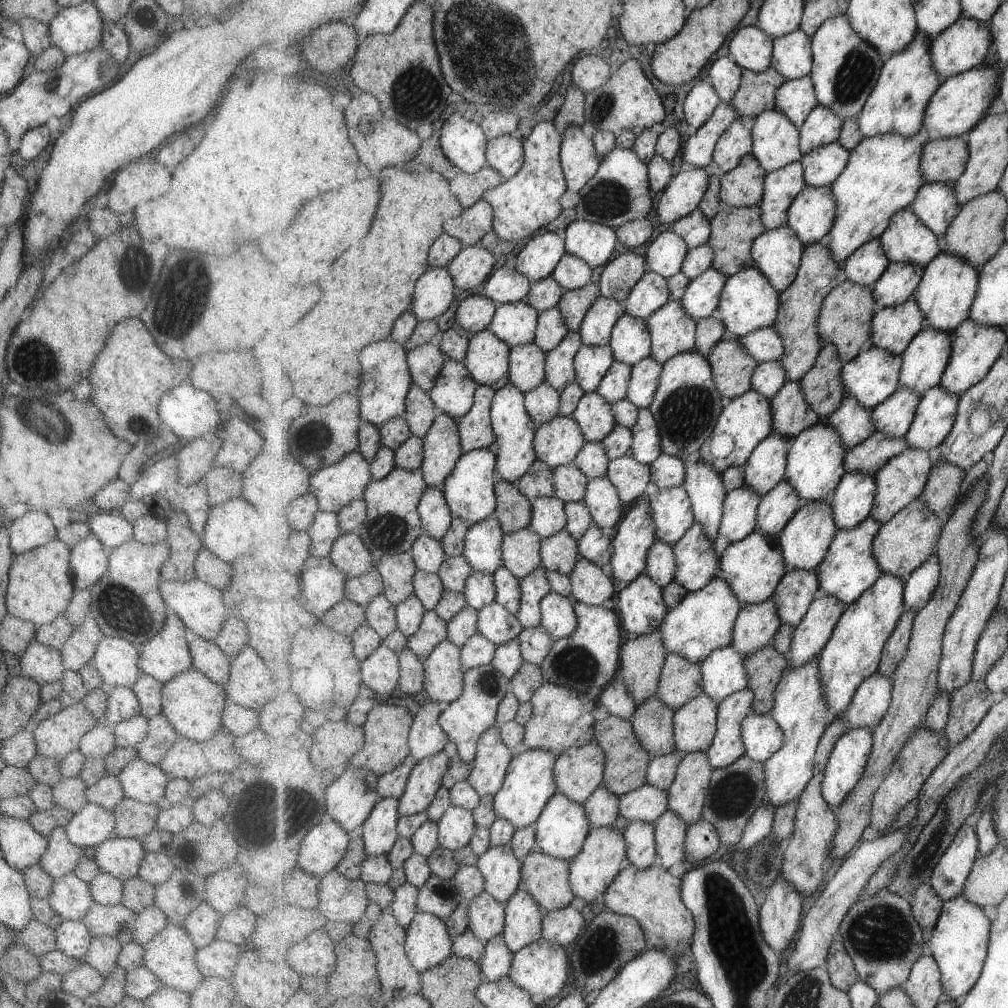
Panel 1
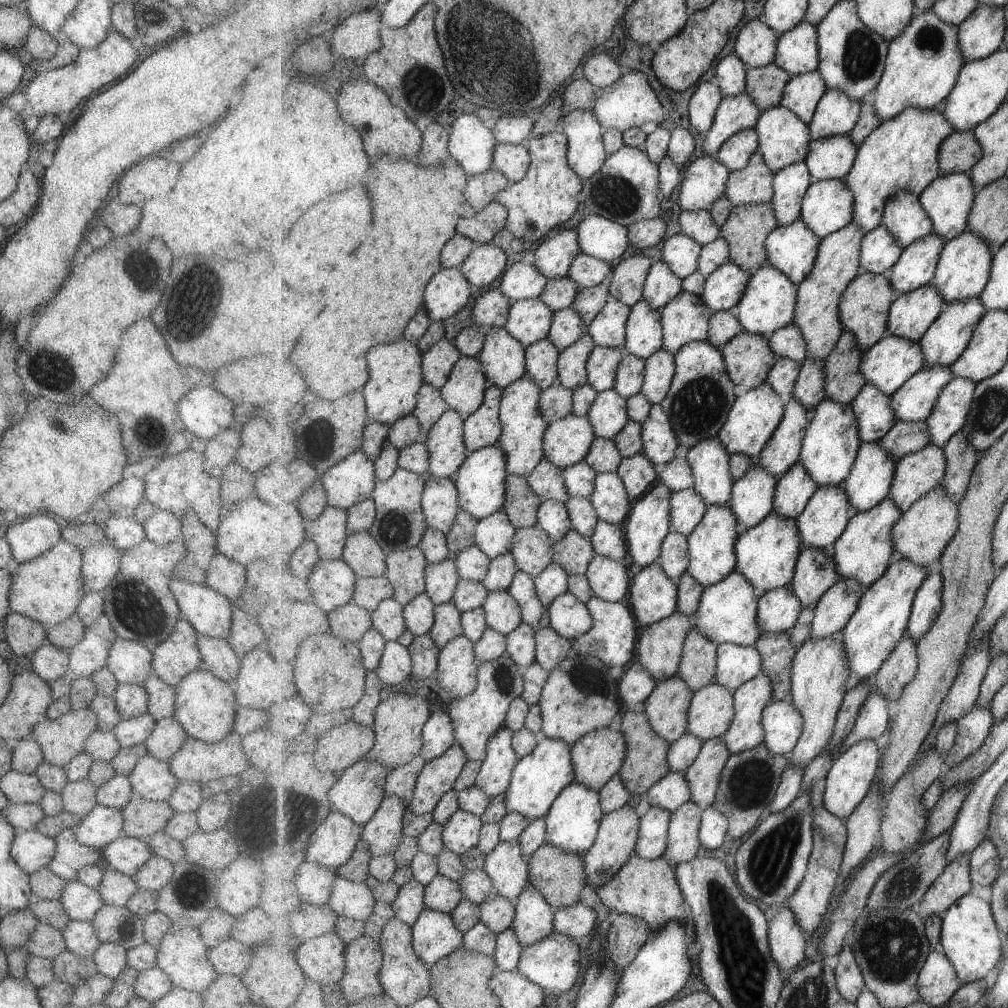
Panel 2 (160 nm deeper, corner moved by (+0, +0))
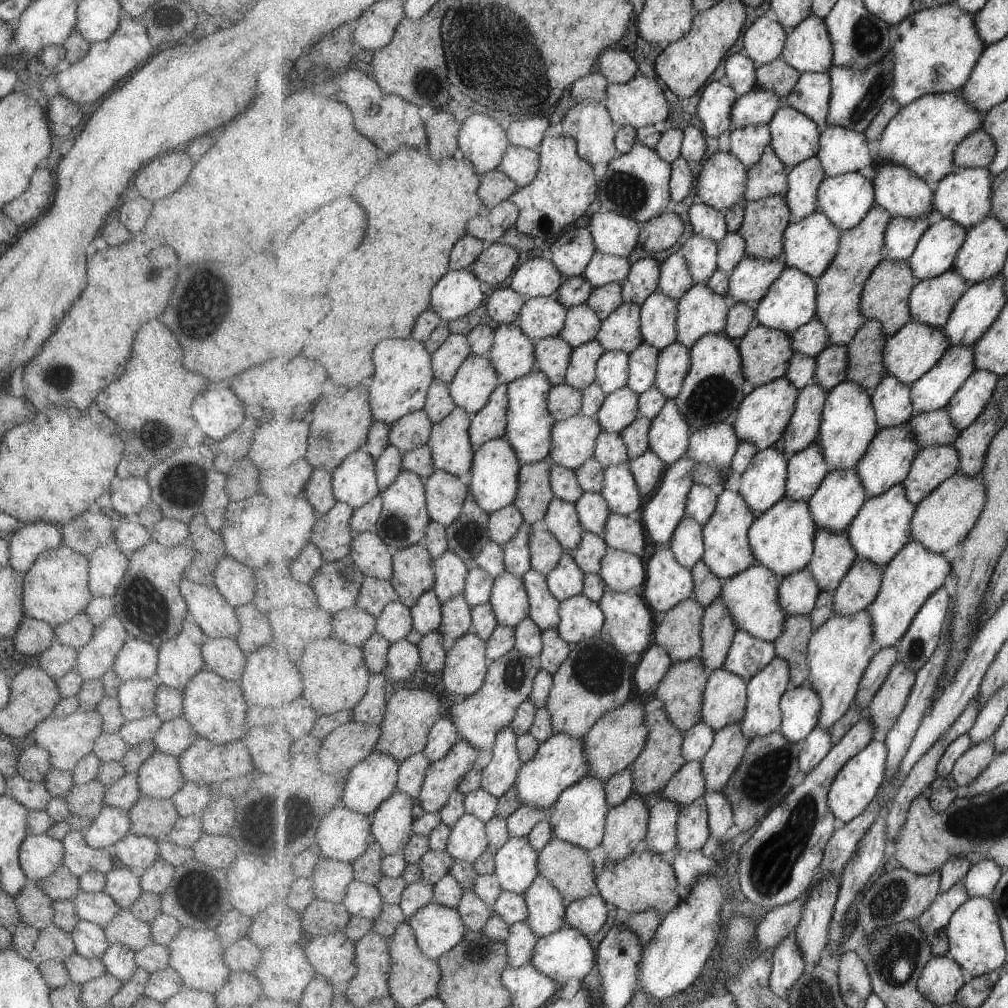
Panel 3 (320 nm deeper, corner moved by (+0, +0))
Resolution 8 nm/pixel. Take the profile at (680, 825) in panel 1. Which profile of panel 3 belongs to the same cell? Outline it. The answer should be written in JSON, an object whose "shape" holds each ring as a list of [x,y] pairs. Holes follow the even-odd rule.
{"shape":[[[699,797],[693,804],[680,809],[679,836],[681,849],[701,849],[709,840],[710,826],[707,803],[704,797]]]}

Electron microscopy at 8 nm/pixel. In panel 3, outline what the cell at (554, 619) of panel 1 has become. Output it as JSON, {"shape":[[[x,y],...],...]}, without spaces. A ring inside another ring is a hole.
{"shape":[[[583,594],[560,602],[560,623],[556,628],[570,644],[599,636],[606,614],[601,605]]]}

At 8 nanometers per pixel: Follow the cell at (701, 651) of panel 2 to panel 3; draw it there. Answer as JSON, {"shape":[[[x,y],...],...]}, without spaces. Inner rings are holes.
{"shape":[[[723,597],[717,598],[708,606],[703,624],[704,650],[699,656],[708,666],[708,671],[713,672],[724,666],[740,628]]]}

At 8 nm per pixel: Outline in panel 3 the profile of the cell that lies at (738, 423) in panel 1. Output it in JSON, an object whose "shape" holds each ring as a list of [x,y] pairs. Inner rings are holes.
{"shape":[[[783,377],[775,380],[775,382],[755,387],[741,403],[733,423],[740,440],[750,440],[760,450],[765,450],[779,443],[792,420],[793,413],[796,411],[799,396],[800,390],[796,384],[793,384],[792,380],[789,380],[789,377]]]}

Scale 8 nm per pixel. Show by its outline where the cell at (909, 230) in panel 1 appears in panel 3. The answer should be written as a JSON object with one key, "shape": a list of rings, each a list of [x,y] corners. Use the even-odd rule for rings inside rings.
{"shape":[[[883,163],[871,170],[876,184],[876,204],[886,208],[894,217],[919,218],[934,210],[934,191],[930,184],[905,165]]]}

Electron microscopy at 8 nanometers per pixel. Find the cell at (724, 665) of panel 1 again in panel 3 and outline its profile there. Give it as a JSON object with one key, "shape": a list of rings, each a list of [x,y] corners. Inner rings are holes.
{"shape":[[[741,629],[737,631],[723,667],[751,680],[767,668],[777,655],[774,641],[763,640]]]}

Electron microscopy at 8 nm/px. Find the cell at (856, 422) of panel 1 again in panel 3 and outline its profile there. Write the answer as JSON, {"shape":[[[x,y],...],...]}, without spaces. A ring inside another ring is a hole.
{"shape":[[[889,374],[872,392],[880,430],[905,424],[915,416],[912,388],[911,383],[906,383],[898,376]]]}

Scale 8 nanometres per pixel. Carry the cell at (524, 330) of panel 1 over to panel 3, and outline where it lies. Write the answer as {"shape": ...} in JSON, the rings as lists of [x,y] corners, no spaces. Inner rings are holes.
{"shape":[[[557,294],[548,297],[527,299],[517,323],[533,340],[556,337],[565,328],[568,308],[558,299]]]}

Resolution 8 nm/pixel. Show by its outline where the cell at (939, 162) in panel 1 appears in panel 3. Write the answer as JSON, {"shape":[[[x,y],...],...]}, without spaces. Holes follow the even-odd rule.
{"shape":[[[985,129],[972,133],[956,148],[956,166],[963,168],[990,167],[998,148],[994,136]]]}

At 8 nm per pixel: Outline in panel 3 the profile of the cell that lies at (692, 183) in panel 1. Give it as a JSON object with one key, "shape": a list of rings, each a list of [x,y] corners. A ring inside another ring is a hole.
{"shape":[[[717,151],[704,163],[696,188],[696,201],[728,211],[736,204],[747,202],[748,168],[731,151]]]}

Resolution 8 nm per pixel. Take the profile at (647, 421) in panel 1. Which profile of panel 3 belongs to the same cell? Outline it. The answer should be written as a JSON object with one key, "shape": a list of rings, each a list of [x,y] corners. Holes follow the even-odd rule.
{"shape":[[[669,399],[659,416],[652,421],[652,448],[667,464],[675,464],[687,456],[692,424],[684,415],[677,399]]]}

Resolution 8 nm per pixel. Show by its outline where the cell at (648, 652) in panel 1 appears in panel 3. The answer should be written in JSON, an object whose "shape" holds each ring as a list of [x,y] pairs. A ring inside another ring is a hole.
{"shape":[[[693,596],[660,616],[655,643],[666,648],[674,662],[692,659],[704,650],[702,629],[706,610]]]}

